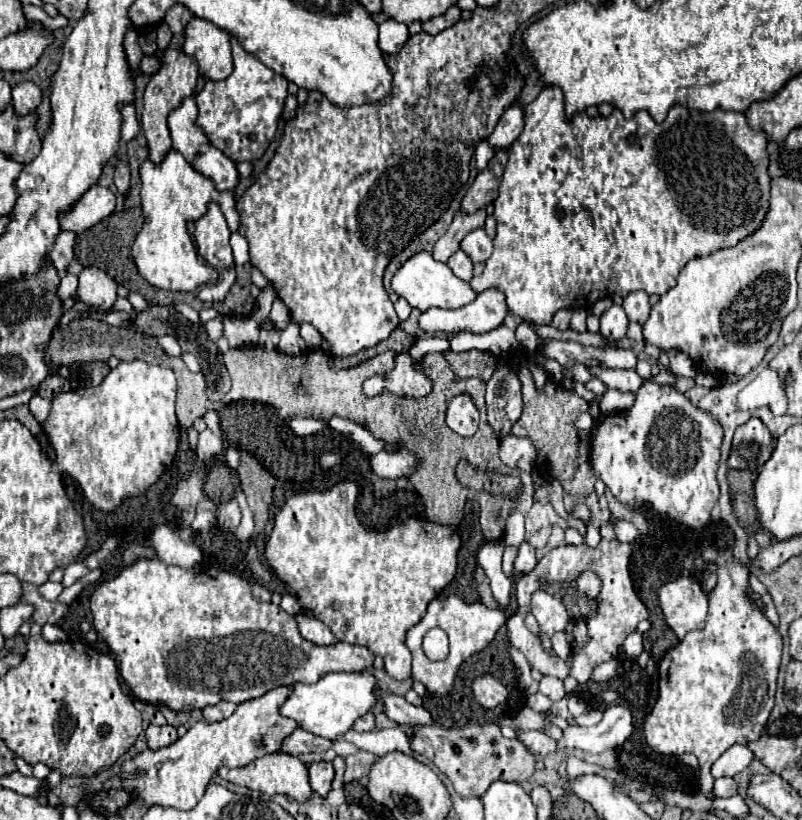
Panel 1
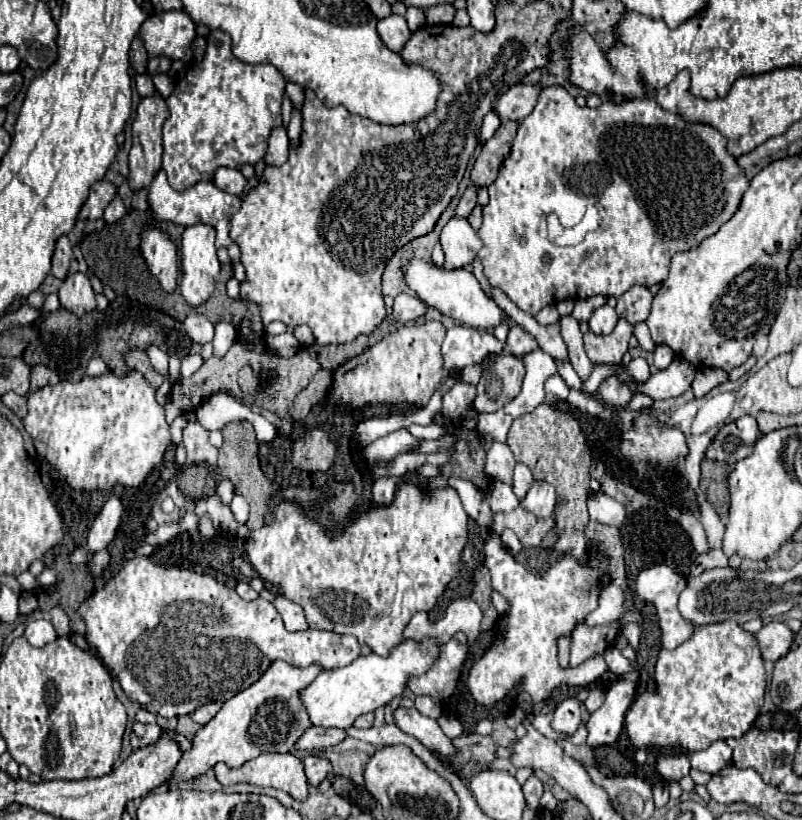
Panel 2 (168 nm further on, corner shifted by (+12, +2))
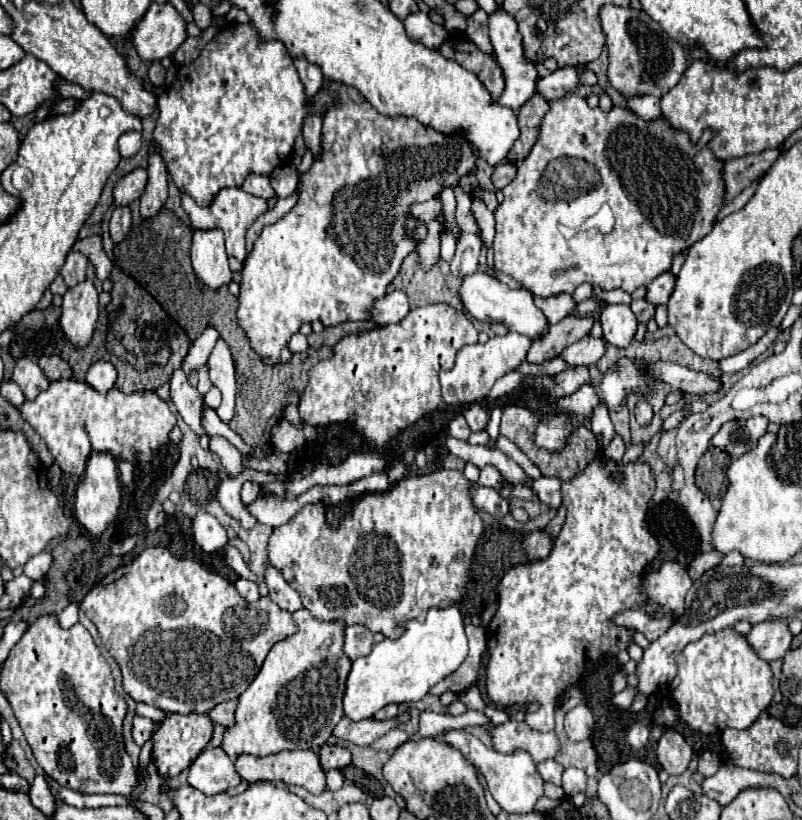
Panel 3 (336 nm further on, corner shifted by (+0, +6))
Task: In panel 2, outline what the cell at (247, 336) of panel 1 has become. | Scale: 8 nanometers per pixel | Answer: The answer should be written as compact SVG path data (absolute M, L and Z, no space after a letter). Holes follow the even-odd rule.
M191 313L191 315L185 319L183 325L185 325L185 331L187 331L187 335L189 335L189 339L191 339L193 343L203 345L203 343L213 341L213 323L211 323L207 317L197 315L197 313Z

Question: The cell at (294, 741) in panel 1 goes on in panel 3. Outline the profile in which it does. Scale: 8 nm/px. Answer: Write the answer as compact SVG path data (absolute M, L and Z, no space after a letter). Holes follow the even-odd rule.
M403 713L399 719L391 719L391 721L375 721L375 719L363 719L363 721L351 721L347 717L343 717L335 729L333 735L337 739L345 739L349 743L355 745L371 745L377 737L381 737L383 733L387 733L391 727L397 727L399 723L407 721L409 715Z

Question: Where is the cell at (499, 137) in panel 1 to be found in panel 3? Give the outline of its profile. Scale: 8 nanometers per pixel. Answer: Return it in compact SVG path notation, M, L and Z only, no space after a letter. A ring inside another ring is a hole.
M565 67L565 69L557 69L557 71L549 73L547 77L541 77L537 81L535 93L545 97L547 101L557 101L563 95L575 91L577 87L579 87L577 71L573 67Z

